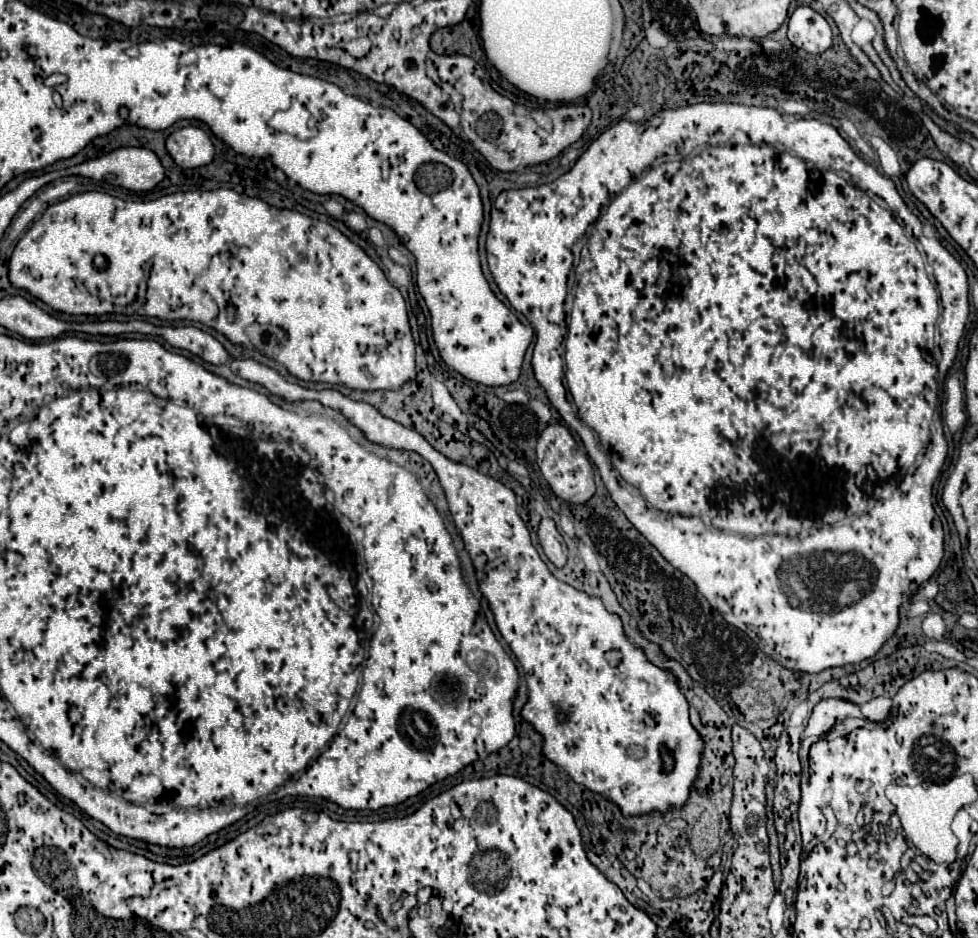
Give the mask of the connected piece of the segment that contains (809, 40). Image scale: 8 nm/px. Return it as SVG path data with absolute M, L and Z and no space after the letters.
M807 5L797 7L789 17L787 37L807 53L823 53L831 47L831 27L827 19Z

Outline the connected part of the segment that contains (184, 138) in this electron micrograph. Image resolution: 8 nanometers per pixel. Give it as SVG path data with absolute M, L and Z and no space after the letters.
M192 125L173 131L167 137L165 147L179 167L203 167L213 161L215 153L209 135Z

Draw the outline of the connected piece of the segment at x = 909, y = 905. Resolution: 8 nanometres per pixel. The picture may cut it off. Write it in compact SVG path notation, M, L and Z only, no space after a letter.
M896 881L894 891L887 896L886 906L891 910L893 917L900 922L906 914L915 914L913 906L913 896L911 886L907 886L909 881Z

